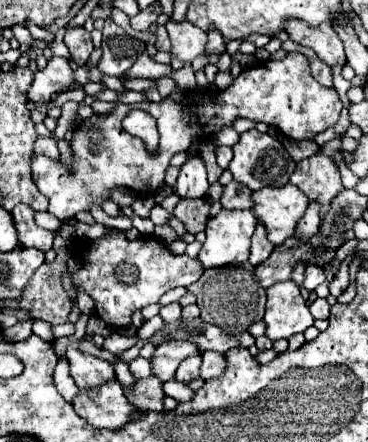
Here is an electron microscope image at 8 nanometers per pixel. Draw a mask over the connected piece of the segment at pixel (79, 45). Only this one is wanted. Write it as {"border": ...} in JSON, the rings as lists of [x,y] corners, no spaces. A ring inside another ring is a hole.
{"border":[[[66,26],[66,36],[64,36],[64,44],[70,50],[70,56],[76,64],[86,64],[86,60],[90,58],[94,44],[90,38],[90,32],[84,26]]]}

